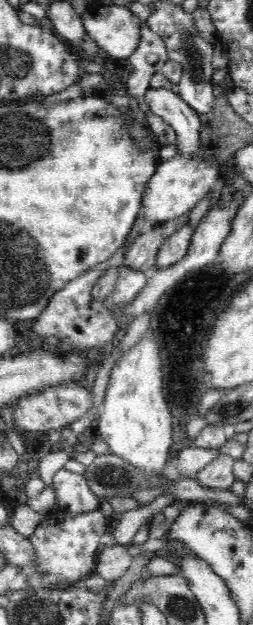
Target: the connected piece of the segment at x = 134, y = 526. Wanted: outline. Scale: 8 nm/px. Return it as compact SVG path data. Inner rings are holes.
M166 493L157 496L147 505L119 514L117 517L118 524L112 533L117 544L127 548L130 547L133 544L136 532L140 530L140 526L144 526L148 520L150 521L159 512L162 512L166 506L170 506L174 502L174 495Z

